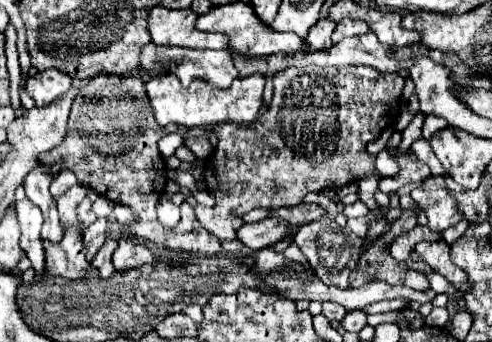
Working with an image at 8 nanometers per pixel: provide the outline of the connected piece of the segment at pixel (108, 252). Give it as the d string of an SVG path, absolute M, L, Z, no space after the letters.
M107 238L106 243L102 245L102 249L96 253L96 257L92 259L92 265L98 269L98 277L100 279L108 279L110 275L112 275L112 271L114 271L114 265L112 265L112 253L114 253L114 249L116 249L116 245L118 245L118 241L114 241L114 239Z

